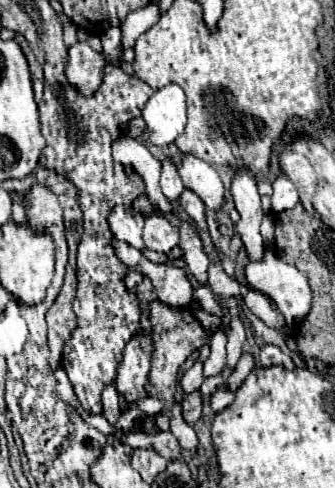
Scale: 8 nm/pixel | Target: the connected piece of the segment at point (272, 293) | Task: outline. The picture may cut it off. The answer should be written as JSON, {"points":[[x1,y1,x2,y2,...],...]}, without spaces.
{"points":[[269,248,265,252,263,260,249,262,247,268,245,268,245,274,247,274,249,286,255,288,255,290,259,290,259,292,263,292,277,306,277,310,283,314,287,326,299,326,305,320,305,316,311,310,311,302,313,302,311,286,309,286,307,278,293,264,281,262,281,258,277,258,275,250]]}

